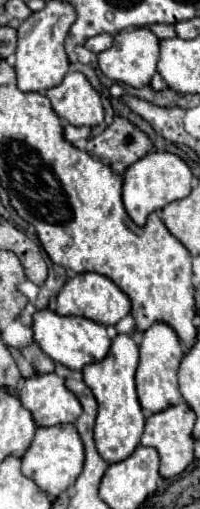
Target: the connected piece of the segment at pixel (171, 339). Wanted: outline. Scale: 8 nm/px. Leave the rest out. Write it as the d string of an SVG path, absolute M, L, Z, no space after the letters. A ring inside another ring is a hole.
M158 321L142 333L140 361L136 369L136 391L138 391L138 399L144 411L158 413L170 405L182 403L182 395L178 391L178 377L176 377L182 355L184 355L182 341L170 325Z

